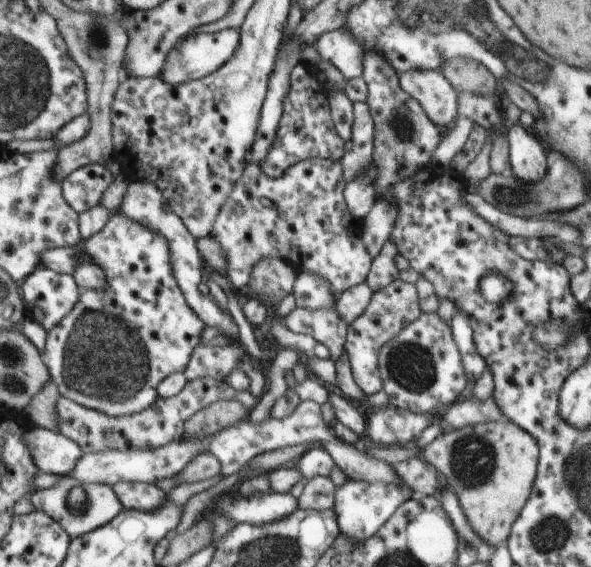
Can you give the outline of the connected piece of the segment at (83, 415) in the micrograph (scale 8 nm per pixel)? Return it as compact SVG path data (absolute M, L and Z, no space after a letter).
M197 378L187 383L181 394L171 398L158 397L154 404L141 413L121 417L109 417L107 414L76 404L63 396L57 400L57 424L59 433L69 440L77 442L83 453L97 453L110 449L151 449L160 448L184 437L185 422L203 408L219 400L235 399L237 391L225 381L213 378Z

